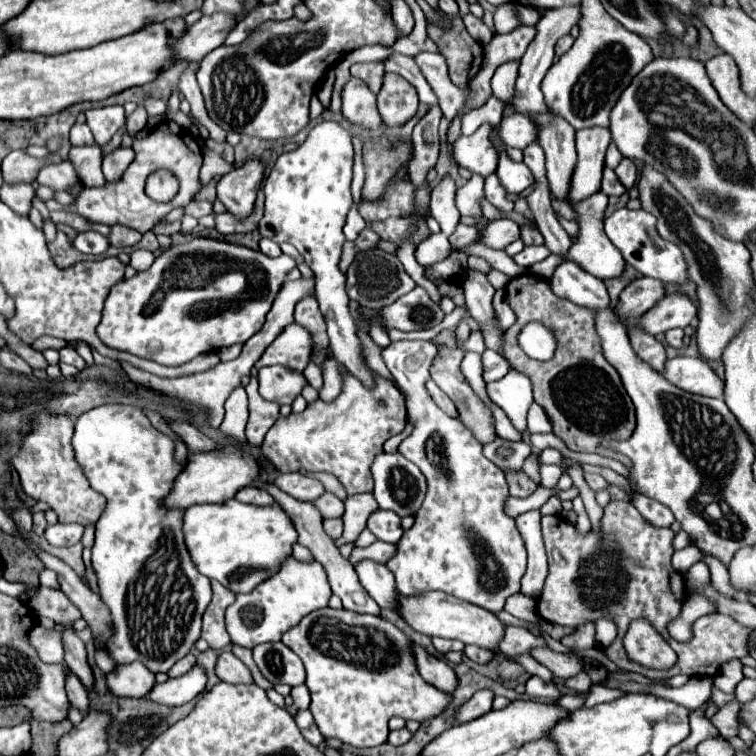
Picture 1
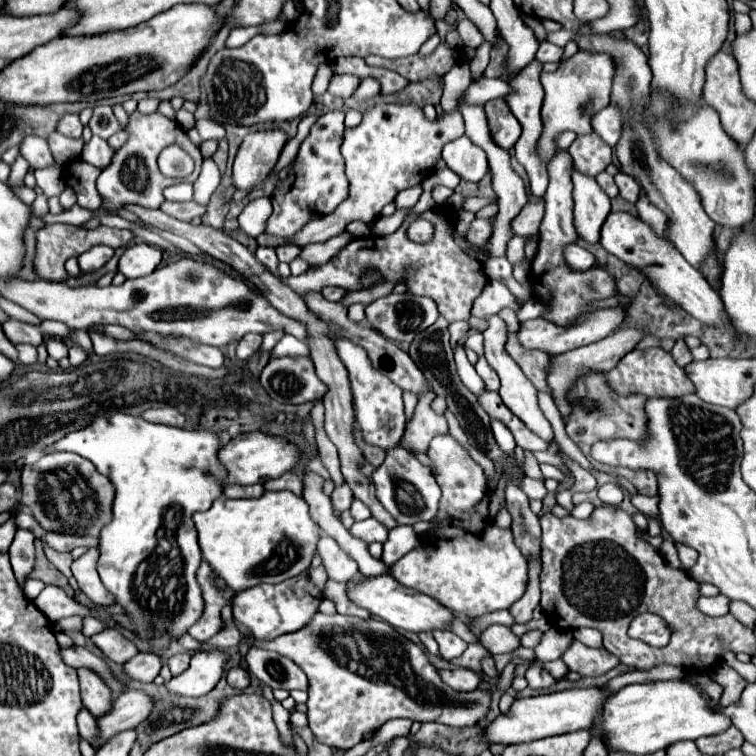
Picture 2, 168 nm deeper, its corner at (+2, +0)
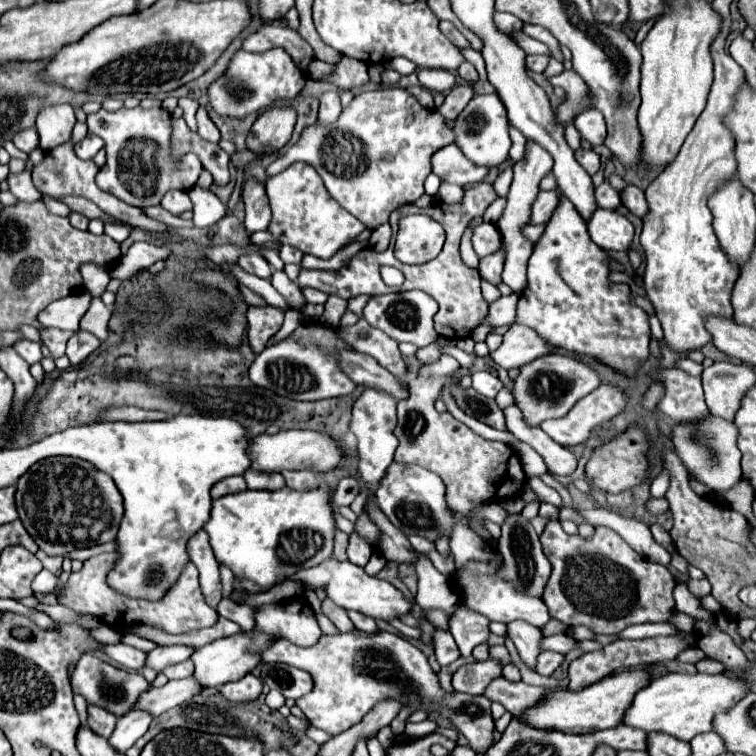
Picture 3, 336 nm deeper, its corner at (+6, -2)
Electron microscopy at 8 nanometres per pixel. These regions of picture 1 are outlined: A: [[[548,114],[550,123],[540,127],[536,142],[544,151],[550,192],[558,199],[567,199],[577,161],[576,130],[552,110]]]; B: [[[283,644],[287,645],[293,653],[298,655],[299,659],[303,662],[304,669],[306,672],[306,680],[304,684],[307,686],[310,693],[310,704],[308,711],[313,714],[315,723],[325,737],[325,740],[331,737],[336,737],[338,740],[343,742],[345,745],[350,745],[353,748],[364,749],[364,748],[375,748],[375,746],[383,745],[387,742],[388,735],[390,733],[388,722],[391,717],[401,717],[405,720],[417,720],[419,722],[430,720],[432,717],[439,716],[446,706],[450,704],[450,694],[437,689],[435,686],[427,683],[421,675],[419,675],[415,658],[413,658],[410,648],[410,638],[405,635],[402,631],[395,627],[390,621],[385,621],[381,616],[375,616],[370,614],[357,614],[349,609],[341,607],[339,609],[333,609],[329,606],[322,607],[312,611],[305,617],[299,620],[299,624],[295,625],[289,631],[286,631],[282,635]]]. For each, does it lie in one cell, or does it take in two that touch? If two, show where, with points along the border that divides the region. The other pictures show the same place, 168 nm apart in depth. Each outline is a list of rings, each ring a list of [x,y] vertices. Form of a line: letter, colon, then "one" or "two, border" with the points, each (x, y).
A: one
B: one

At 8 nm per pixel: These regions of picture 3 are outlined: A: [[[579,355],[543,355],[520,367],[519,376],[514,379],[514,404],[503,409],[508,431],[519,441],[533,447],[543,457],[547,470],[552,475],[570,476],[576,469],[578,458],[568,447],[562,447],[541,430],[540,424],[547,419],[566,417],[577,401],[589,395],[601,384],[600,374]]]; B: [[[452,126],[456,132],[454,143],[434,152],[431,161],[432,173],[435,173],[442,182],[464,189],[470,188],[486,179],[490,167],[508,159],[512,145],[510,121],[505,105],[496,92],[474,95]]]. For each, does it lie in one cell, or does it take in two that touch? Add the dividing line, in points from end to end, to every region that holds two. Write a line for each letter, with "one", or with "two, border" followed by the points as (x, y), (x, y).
A: two, border (514, 404), (521, 409), (524, 416), (530, 422), (539, 426)
B: two, border (454, 142), (468, 158), (488, 168)

